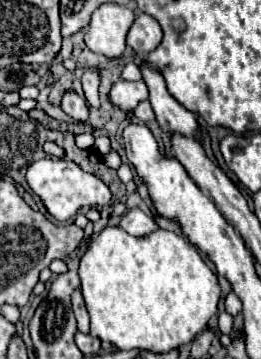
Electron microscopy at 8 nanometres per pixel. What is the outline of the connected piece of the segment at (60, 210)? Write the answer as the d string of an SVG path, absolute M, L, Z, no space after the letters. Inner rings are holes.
M43 158L29 164L25 180L29 184L29 188L41 198L41 202L45 204L45 208L57 222L65 222L71 216L75 216L81 206L99 208L111 200L109 188L99 178L91 176L76 164L71 164L61 158ZM65 184L69 184L69 186L65 186Z

